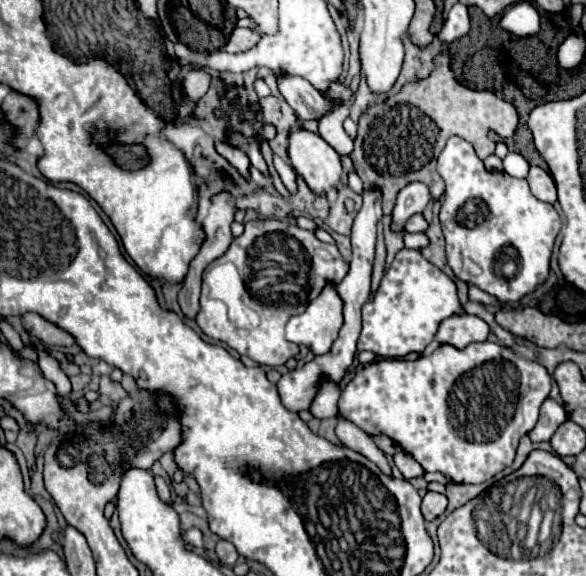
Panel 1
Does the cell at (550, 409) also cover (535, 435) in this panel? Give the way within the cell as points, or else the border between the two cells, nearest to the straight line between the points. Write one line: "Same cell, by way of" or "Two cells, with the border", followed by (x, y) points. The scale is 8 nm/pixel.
Same cell, by way of (552, 425)

